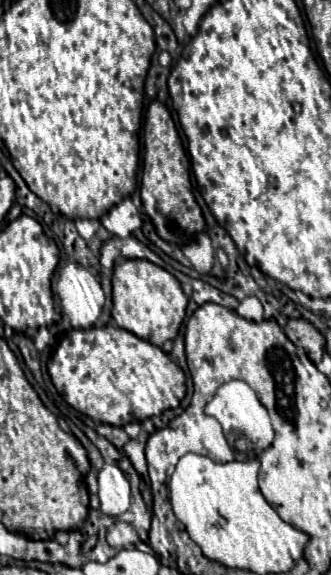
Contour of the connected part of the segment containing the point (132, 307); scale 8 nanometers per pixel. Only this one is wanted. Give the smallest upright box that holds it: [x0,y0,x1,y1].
[112,258,188,346]

